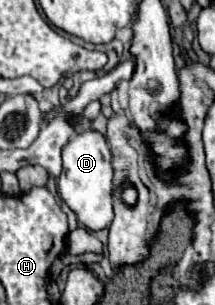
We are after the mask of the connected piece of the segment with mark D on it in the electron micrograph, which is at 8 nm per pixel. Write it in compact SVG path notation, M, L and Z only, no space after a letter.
M84 130L62 148L62 174L58 178L60 198L74 210L78 222L90 230L108 228L112 222L112 154L104 134Z

